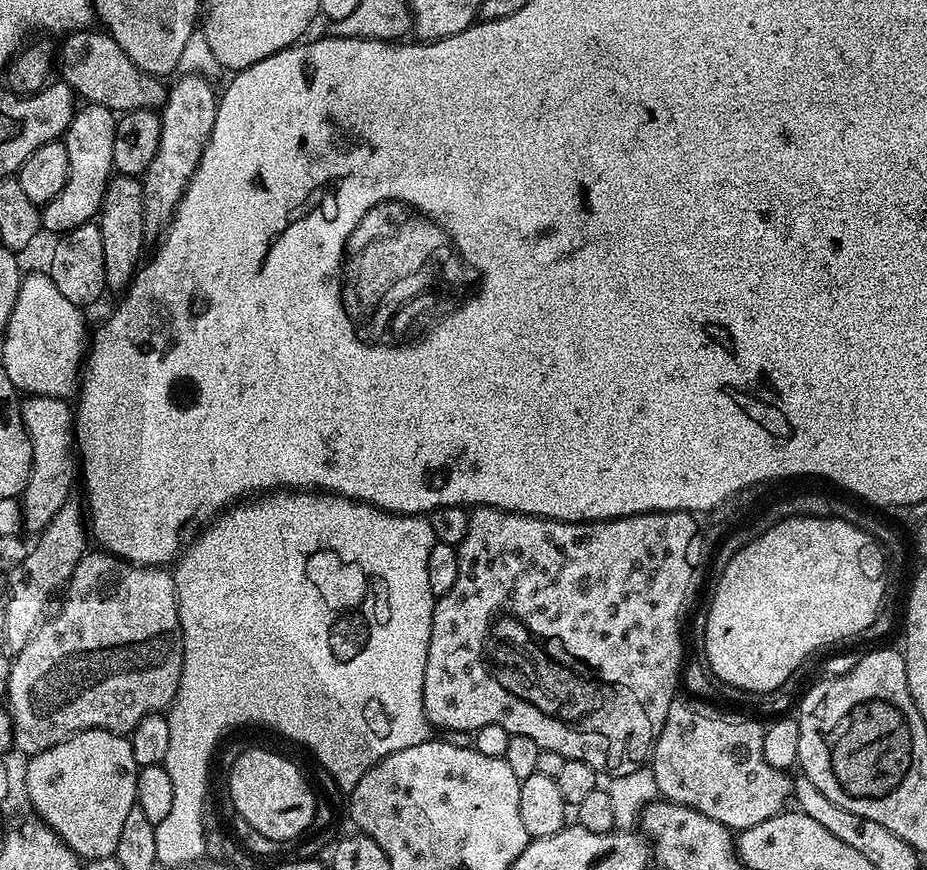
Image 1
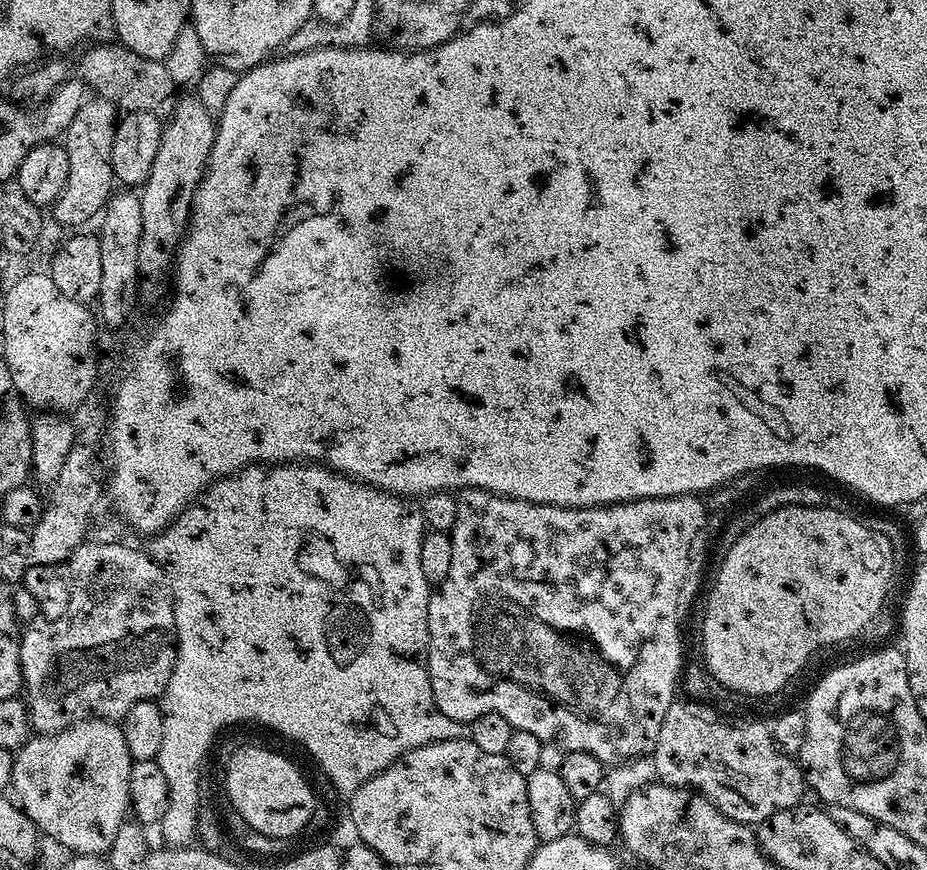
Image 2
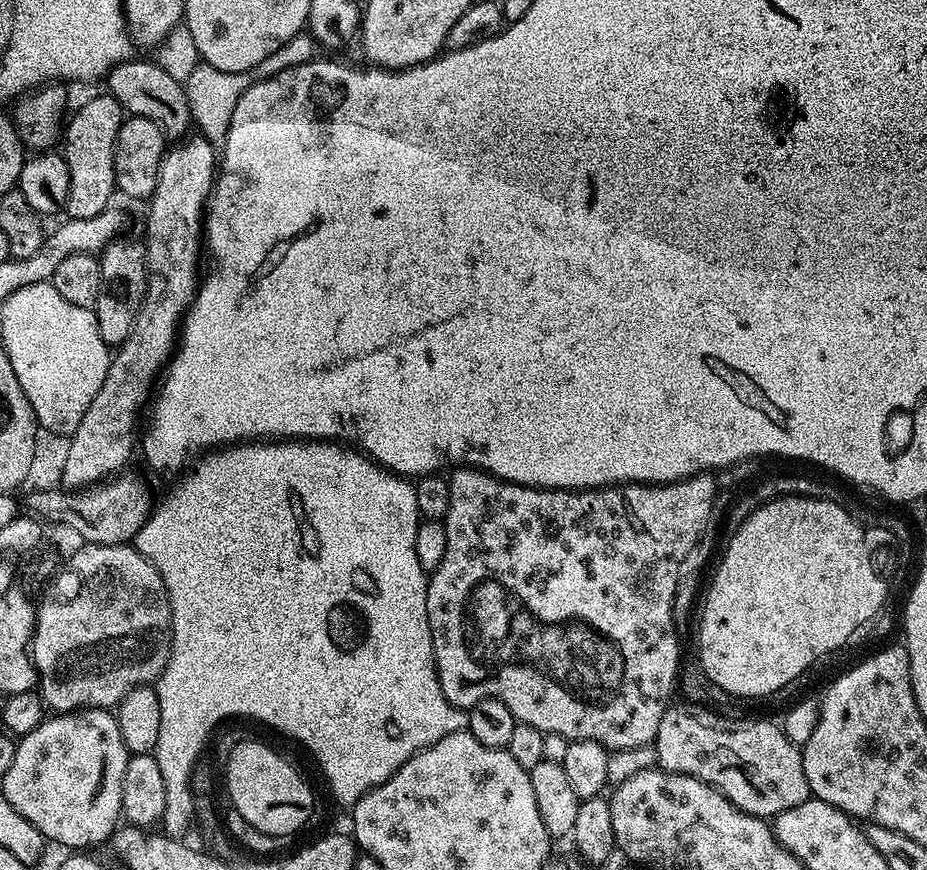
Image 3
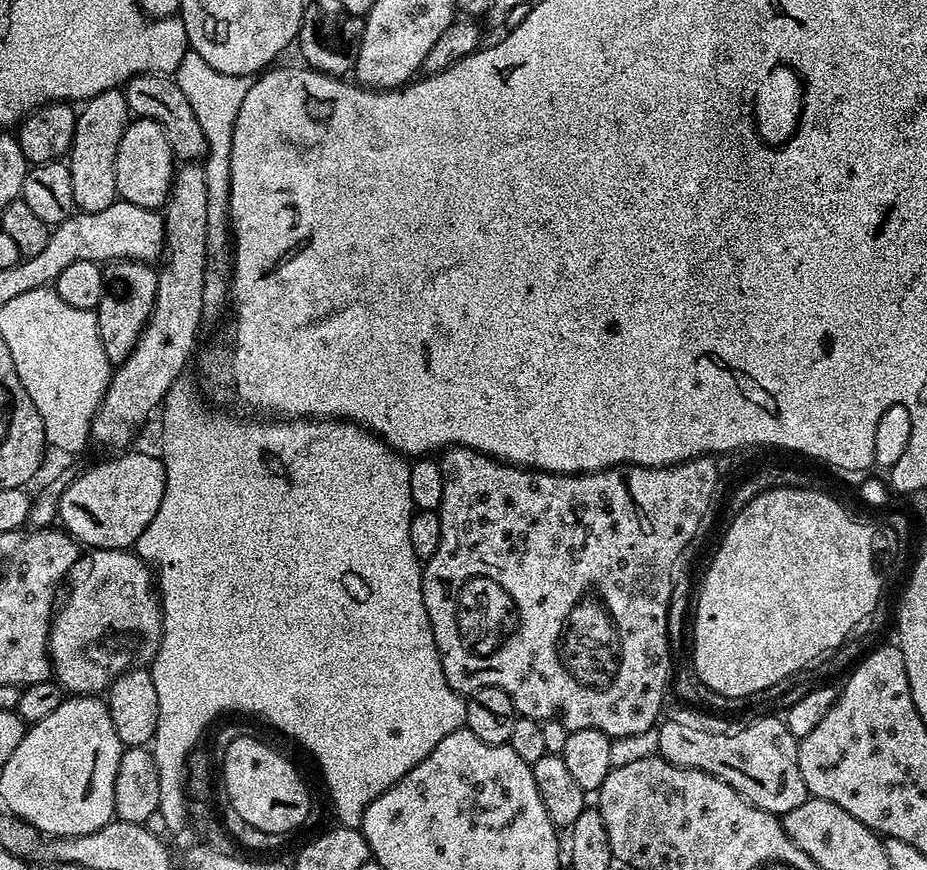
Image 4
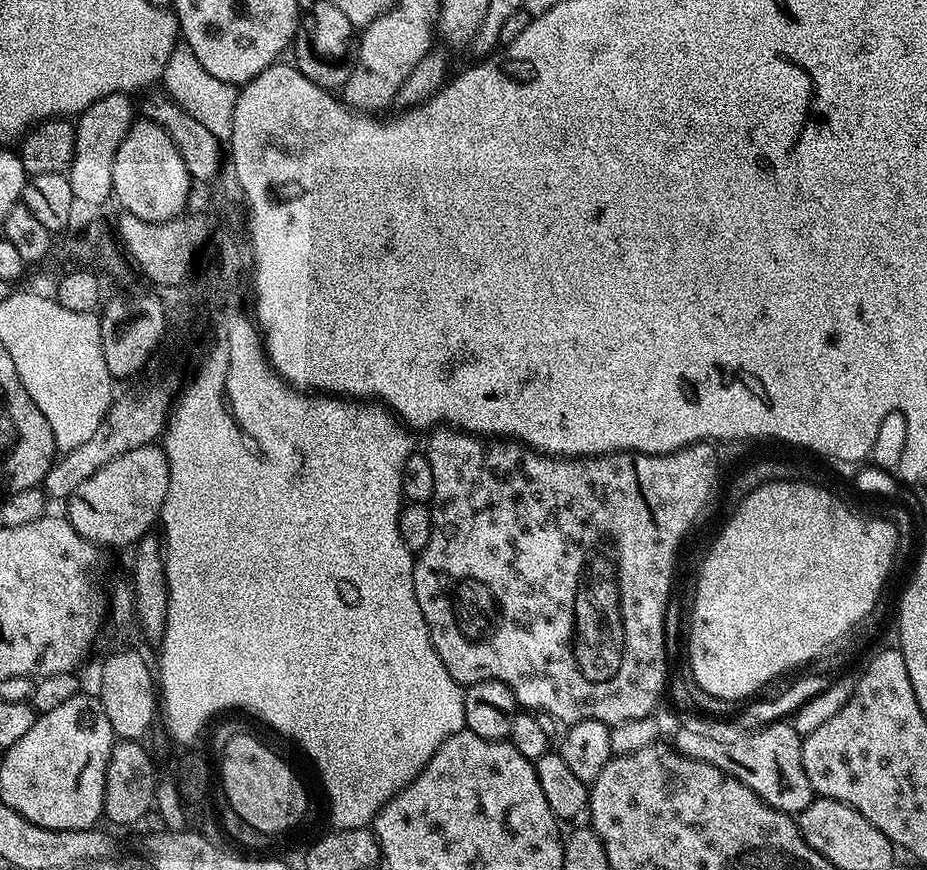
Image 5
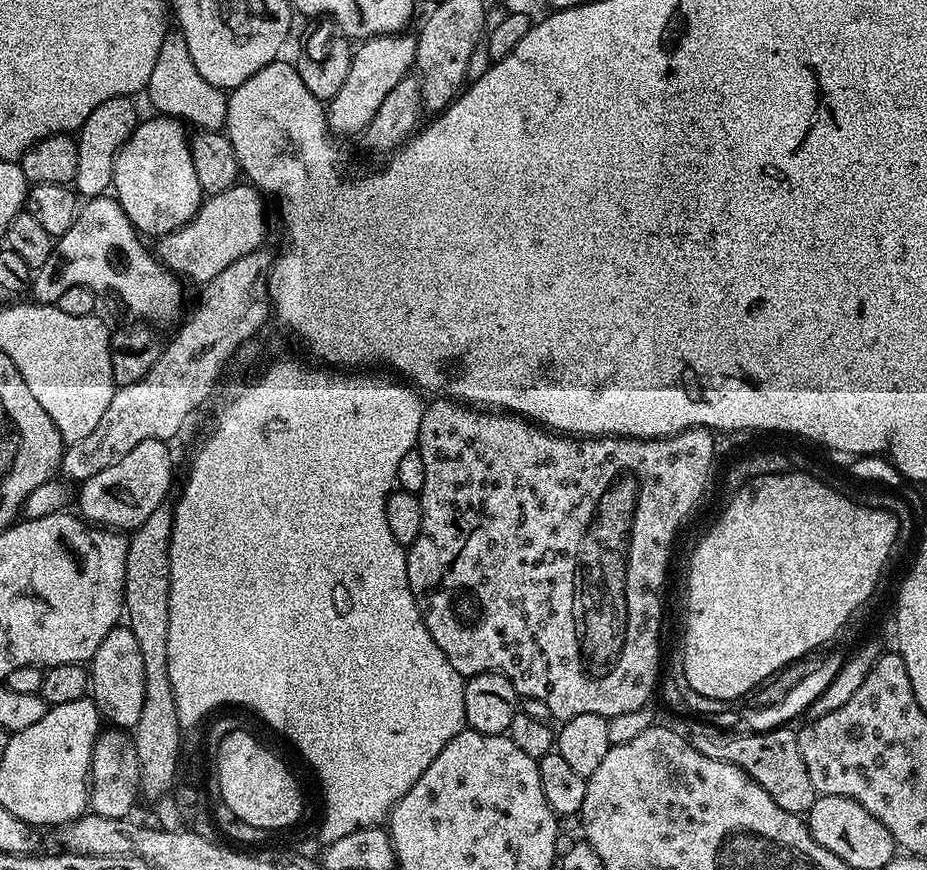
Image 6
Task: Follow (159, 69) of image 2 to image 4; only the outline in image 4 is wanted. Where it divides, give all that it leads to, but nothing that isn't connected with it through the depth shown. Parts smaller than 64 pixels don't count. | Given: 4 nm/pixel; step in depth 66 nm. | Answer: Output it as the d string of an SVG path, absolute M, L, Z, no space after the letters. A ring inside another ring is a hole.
M135 76L123 85L122 91L133 117L158 122L158 126L162 126L162 134L166 134L166 142L170 142L170 150L177 161L203 161L208 147L198 126L198 118L194 118L194 110L190 110L186 94L178 90L172 76Z

